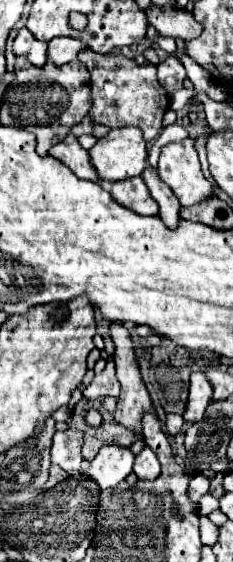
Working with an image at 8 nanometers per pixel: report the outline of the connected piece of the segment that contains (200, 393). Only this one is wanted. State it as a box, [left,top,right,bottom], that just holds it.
[182,372,212,424]

